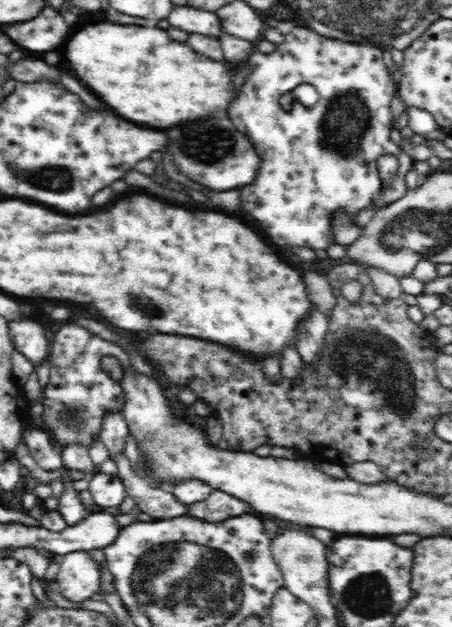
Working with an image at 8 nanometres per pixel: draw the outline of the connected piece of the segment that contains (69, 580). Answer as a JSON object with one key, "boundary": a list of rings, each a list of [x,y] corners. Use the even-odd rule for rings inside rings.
{"boundary":[[[78,550],[66,553],[57,574],[57,581],[64,597],[73,602],[97,597],[101,581],[100,565],[89,552]]]}

